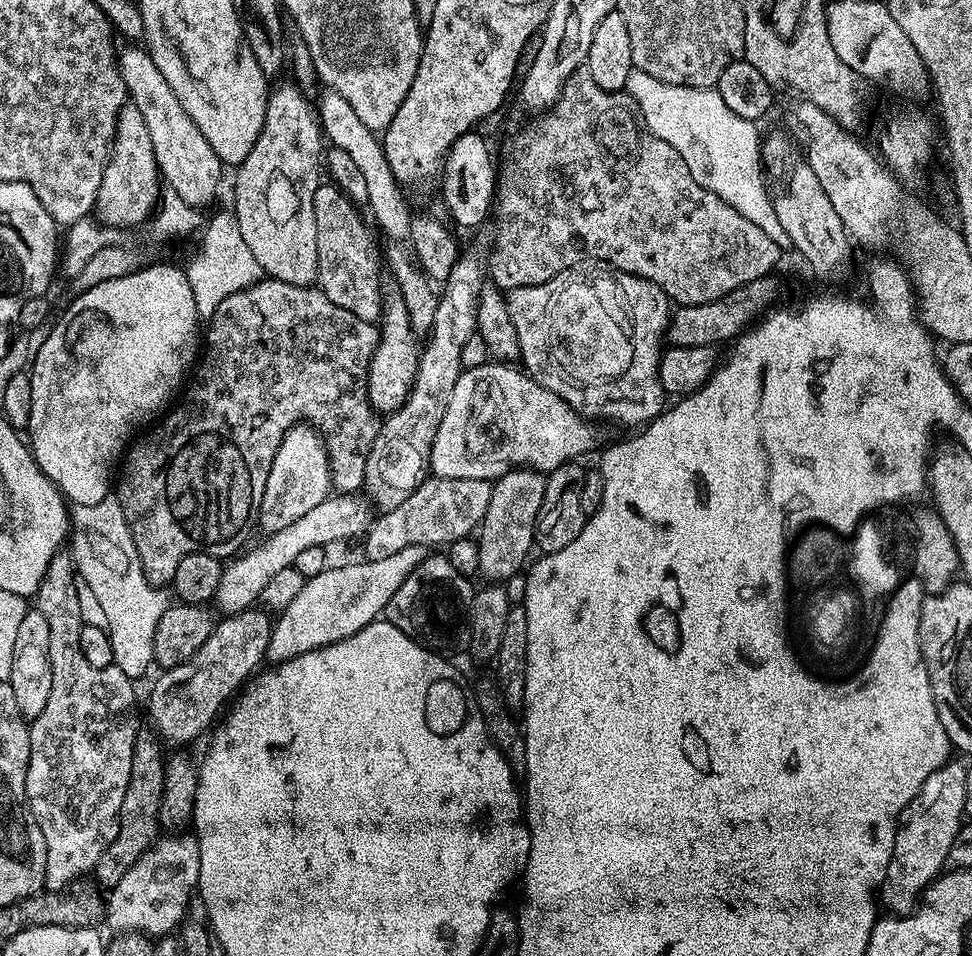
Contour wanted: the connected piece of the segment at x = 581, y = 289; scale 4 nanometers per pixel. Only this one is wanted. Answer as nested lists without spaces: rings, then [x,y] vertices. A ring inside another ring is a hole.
[[[583,260],[538,286],[511,289],[506,299],[510,320],[518,330],[519,359],[524,360],[528,375],[543,388],[563,393],[564,384],[568,384],[570,391],[577,391],[574,399],[577,412],[601,412],[606,419],[621,420],[624,424],[643,426],[664,411],[666,393],[660,381],[660,354],[666,340],[668,318],[674,308],[660,284],[629,272],[619,272],[602,260]],[[599,384],[612,384],[612,389],[599,392],[596,389]]]

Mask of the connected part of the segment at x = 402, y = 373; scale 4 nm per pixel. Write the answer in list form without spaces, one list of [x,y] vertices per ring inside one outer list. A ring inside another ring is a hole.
[[[399,294],[389,295],[385,299],[378,327],[380,341],[368,367],[368,400],[377,413],[391,414],[404,405],[414,386],[422,348],[421,345],[416,345],[418,337],[410,326],[410,314],[407,313],[406,302]]]

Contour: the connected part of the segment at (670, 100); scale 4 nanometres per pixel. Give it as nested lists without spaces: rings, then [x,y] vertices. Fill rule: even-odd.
[[[633,71],[628,76],[628,87],[626,89],[629,96],[634,98],[638,109],[638,115],[648,131],[653,132],[662,142],[670,142],[678,154],[682,154],[682,162],[694,174],[694,182],[722,198],[742,218],[750,218],[754,226],[759,226],[761,230],[766,230],[772,241],[780,248],[781,253],[788,254],[793,251],[790,242],[790,234],[782,230],[778,223],[778,214],[774,214],[774,206],[770,195],[769,185],[766,183],[766,172],[760,162],[760,141],[762,132],[759,132],[757,121],[738,118],[726,102],[716,93],[715,88],[691,88],[690,86],[674,86],[673,84],[663,84],[658,78],[654,78],[645,72]]]

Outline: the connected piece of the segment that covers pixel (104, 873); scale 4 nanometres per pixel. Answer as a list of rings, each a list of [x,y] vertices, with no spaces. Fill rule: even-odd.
[[[137,731],[134,742],[134,758],[130,766],[130,782],[126,786],[126,798],[122,798],[122,810],[120,811],[120,825],[118,834],[110,846],[98,858],[94,869],[94,877],[104,890],[111,890],[126,875],[126,870],[146,854],[146,850],[152,847],[158,839],[160,826],[160,803],[162,802],[162,790],[164,789],[164,762],[165,753],[160,753],[161,743],[151,731]]]

